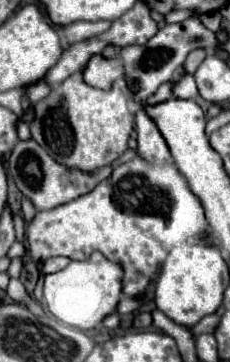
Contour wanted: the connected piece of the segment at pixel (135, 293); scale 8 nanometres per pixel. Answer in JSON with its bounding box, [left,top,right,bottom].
[26,157,212,299]

